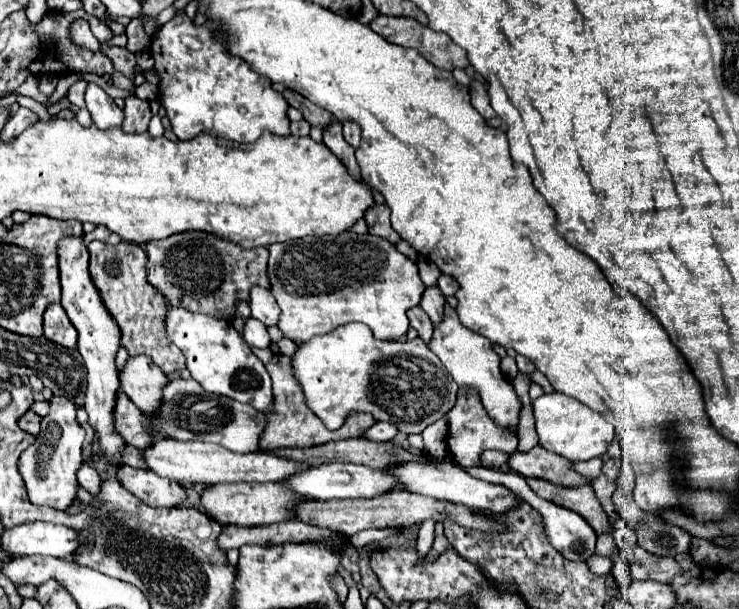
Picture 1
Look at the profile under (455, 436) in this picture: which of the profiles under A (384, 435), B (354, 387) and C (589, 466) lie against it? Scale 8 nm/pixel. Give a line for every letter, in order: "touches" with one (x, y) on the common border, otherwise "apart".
A: apart
B: touches (455, 403)
C: apart

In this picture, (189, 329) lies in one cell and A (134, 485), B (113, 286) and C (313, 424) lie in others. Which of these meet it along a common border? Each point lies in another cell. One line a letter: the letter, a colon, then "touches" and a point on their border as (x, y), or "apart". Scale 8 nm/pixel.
A: apart
B: touches (169, 339)
C: touches (272, 389)

